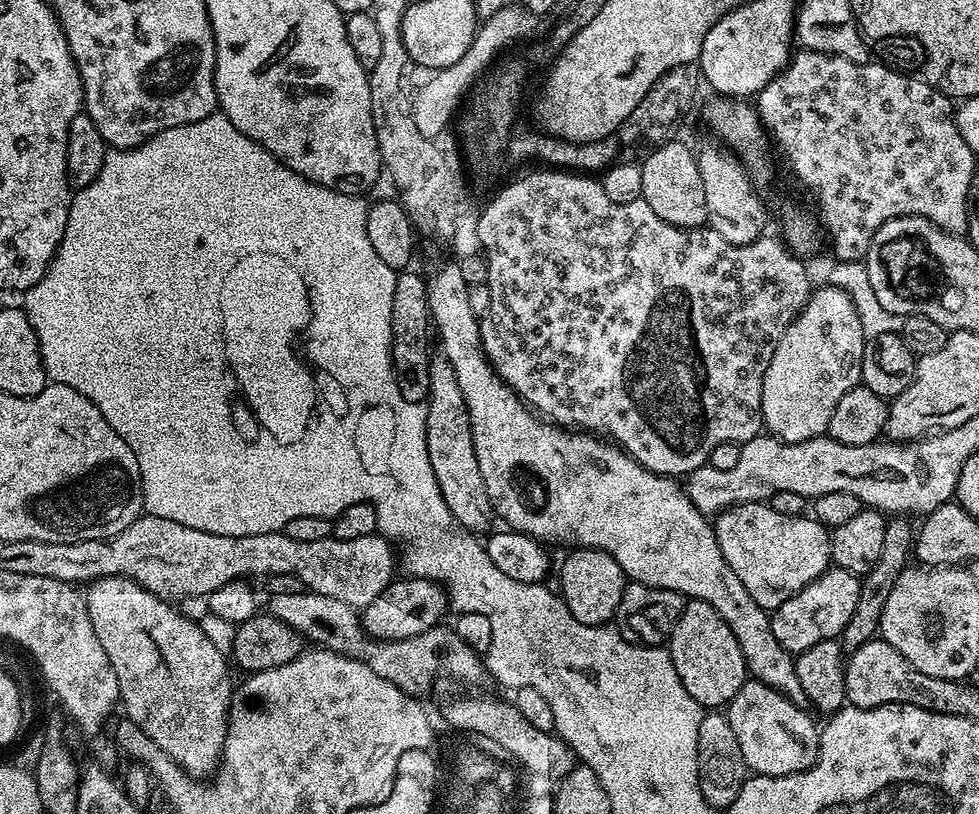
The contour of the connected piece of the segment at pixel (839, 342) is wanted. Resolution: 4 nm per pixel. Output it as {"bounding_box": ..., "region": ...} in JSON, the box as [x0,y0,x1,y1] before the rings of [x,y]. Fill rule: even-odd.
{"bounding_box":[760,287,866,444],"region":[[[817,287],[813,291],[806,306],[801,312],[797,312],[795,320],[788,325],[762,378],[760,414],[763,427],[787,444],[806,442],[815,436],[825,435],[830,426],[830,418],[834,414],[834,406],[842,402],[842,398],[851,388],[861,383],[860,371],[866,337],[855,302],[841,289],[823,287]]]}

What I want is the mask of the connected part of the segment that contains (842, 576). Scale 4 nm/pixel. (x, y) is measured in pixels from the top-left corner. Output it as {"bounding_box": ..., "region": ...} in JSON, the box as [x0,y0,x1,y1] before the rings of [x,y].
{"bounding_box":[771,566,861,654],"region":[[[830,566],[814,582],[810,582],[794,598],[782,602],[771,613],[774,638],[778,638],[778,646],[782,650],[799,654],[818,646],[818,642],[837,639],[843,633],[846,622],[854,614],[854,606],[858,606],[861,577],[850,574],[841,568]]]}

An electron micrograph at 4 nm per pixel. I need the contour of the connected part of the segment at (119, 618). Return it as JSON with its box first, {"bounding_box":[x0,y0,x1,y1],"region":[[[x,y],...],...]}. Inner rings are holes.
{"bounding_box":[86,576,234,778],"region":[[[107,576],[101,580],[93,580],[86,588],[86,603],[90,614],[90,622],[94,626],[94,634],[98,634],[98,642],[102,642],[102,650],[106,650],[106,658],[110,658],[110,666],[114,666],[114,674],[118,674],[122,712],[124,708],[123,715],[132,720],[134,726],[138,726],[142,730],[142,734],[146,734],[146,738],[150,738],[150,742],[154,742],[154,746],[158,746],[158,750],[167,754],[183,772],[197,778],[206,778],[215,773],[226,742],[228,708],[232,704],[232,693],[234,691],[232,676],[228,673],[230,664],[225,653],[220,652],[218,646],[214,646],[214,642],[210,642],[207,631],[197,621],[184,616],[169,601],[150,594],[150,590],[138,586],[138,582],[134,582],[125,576]]]}

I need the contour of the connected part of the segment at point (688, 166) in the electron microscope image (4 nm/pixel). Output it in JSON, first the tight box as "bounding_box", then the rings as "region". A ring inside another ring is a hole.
{"bounding_box":[639,138,708,228],"region":[[[677,138],[653,147],[652,152],[639,165],[642,174],[642,199],[658,218],[679,228],[703,228],[708,224],[706,210],[706,186],[702,186],[702,174],[698,174],[696,152]]]}

